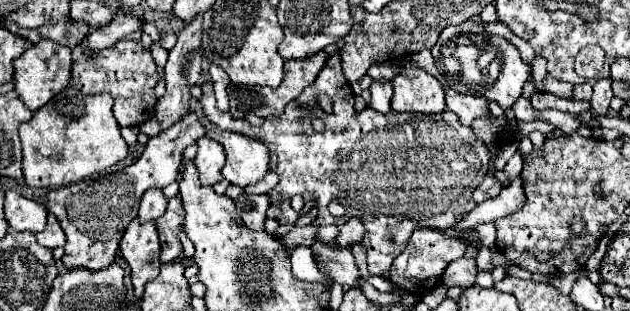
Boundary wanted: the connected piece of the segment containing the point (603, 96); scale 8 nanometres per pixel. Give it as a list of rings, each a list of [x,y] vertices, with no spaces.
[[[603,78],[599,82],[595,82],[593,86],[593,98],[591,98],[591,108],[595,116],[605,116],[609,112],[609,104],[613,98],[613,90],[611,90],[611,80]]]

